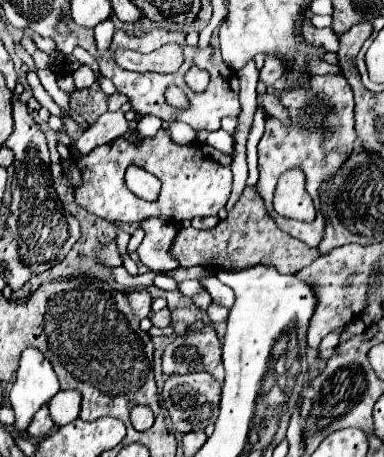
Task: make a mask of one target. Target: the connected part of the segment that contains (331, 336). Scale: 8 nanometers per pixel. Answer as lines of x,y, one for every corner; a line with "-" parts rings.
332,332
329,333
326,337
323,338
321,344
319,345
319,352
331,352
339,344
340,335
338,333

